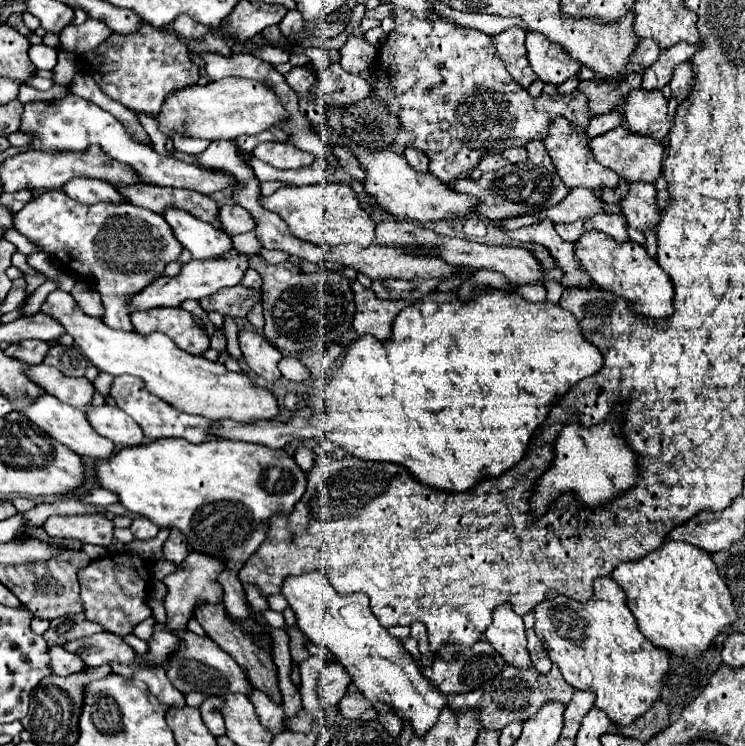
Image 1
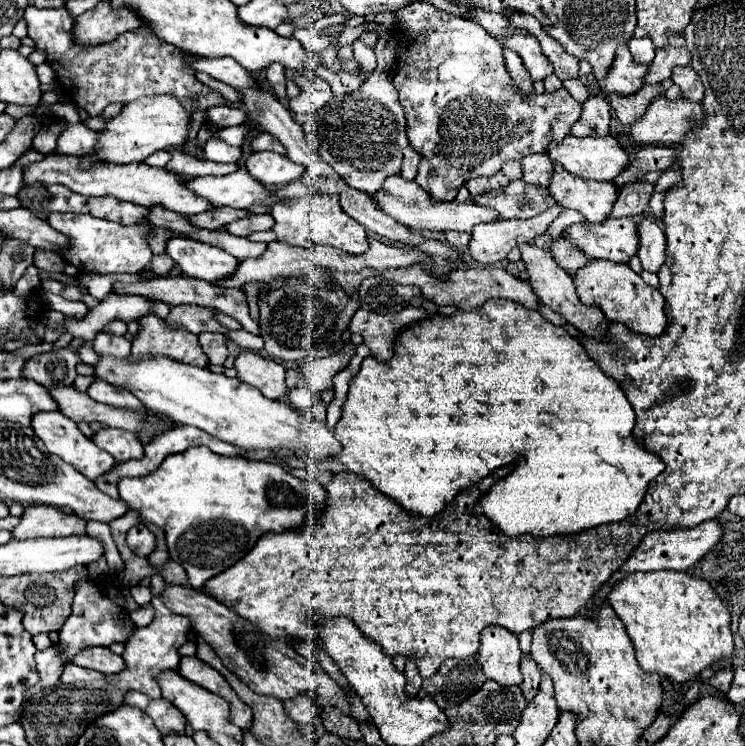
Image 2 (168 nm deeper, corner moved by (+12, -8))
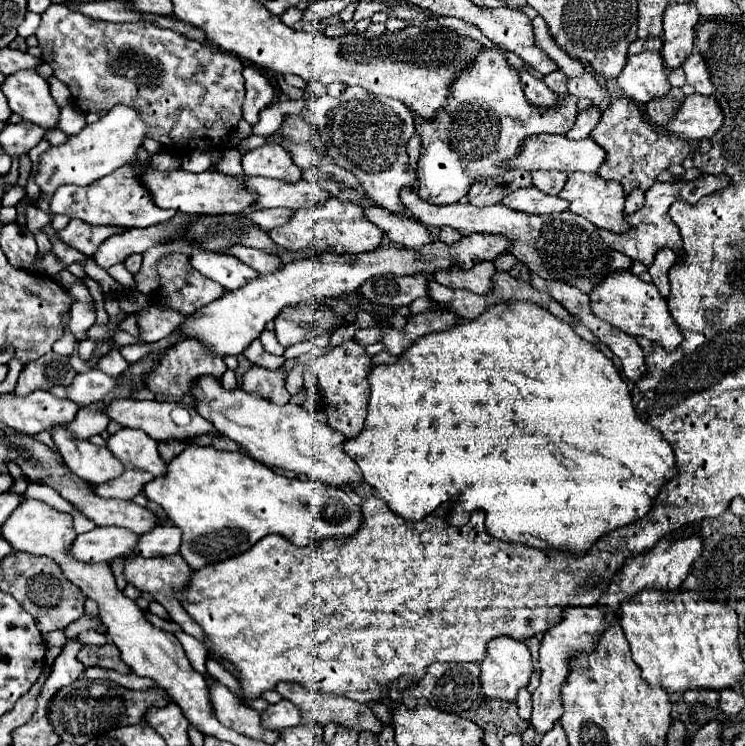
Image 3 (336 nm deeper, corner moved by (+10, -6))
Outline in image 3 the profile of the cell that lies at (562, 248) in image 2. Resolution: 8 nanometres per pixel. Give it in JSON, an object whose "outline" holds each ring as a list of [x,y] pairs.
{"outline":[[[402,188],[400,200],[406,206],[406,212],[424,226],[434,226],[434,228],[450,226],[450,228],[456,228],[464,236],[474,234],[474,232],[502,234],[514,240],[514,244],[510,246],[510,252],[518,256],[530,268],[530,272],[536,272],[542,278],[558,278],[558,280],[570,282],[572,286],[580,288],[586,294],[606,274],[614,270],[628,270],[632,266],[630,258],[626,258],[624,254],[618,254],[616,250],[610,250],[600,240],[594,224],[590,224],[586,218],[576,216],[568,210],[556,216],[530,216],[524,212],[510,210],[502,204],[494,204],[486,208],[478,208],[472,204],[434,206],[434,204],[422,202],[422,198],[418,196],[414,188]]]}

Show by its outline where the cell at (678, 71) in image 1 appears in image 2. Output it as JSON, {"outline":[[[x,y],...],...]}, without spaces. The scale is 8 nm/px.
{"outline":[[[692,66],[674,68],[672,80],[680,86],[684,98],[690,98],[694,102],[700,102],[704,98],[704,86],[700,84],[700,76],[692,70]]]}

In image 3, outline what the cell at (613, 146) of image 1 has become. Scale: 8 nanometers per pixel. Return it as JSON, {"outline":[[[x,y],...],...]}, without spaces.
{"outline":[[[534,136],[526,140],[522,146],[522,154],[514,162],[508,162],[506,168],[522,168],[522,170],[562,170],[562,172],[586,172],[596,174],[598,168],[606,162],[606,150],[596,144],[592,138],[584,140],[568,140],[566,136]]]}

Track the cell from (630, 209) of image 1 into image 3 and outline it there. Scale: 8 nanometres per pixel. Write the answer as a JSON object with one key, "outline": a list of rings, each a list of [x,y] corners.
{"outline":[[[662,248],[662,250],[658,250],[654,262],[652,262],[650,268],[648,268],[648,272],[650,272],[650,276],[652,276],[652,282],[656,284],[656,288],[660,290],[660,294],[662,294],[664,298],[668,298],[668,294],[670,294],[668,270],[670,270],[670,266],[676,262],[676,258],[678,258],[678,256],[676,256],[676,252],[674,252],[672,248]]]}

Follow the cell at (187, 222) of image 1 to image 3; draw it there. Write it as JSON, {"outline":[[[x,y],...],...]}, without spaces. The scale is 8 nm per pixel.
{"outline":[[[190,250],[190,264],[196,266],[200,274],[224,286],[224,290],[236,290],[258,276],[256,270],[250,270],[244,262],[230,254],[208,252],[208,250]]]}

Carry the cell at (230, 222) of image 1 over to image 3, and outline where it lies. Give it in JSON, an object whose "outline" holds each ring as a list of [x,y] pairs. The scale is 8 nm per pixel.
{"outline":[[[254,210],[248,214],[248,218],[252,224],[268,232],[276,226],[282,226],[282,222],[288,222],[290,214],[292,214],[290,210]]]}

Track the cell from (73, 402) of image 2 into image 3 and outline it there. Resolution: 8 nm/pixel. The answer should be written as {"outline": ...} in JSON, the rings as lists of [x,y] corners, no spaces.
{"outline":[[[126,398],[126,400],[114,400],[110,404],[106,404],[104,414],[118,422],[124,428],[140,428],[144,430],[150,438],[154,440],[168,440],[168,438],[190,438],[190,436],[202,436],[202,434],[218,434],[214,430],[214,426],[210,422],[206,422],[192,406],[186,406],[188,414],[190,414],[190,422],[188,424],[176,424],[176,420],[172,418],[172,412],[176,410],[178,404],[172,402],[156,402],[156,400],[134,400],[134,398]]]}

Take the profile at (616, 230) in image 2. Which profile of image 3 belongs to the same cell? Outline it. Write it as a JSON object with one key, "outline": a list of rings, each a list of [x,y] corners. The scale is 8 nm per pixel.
{"outline":[[[702,176],[696,178],[692,182],[656,182],[648,192],[646,192],[646,204],[626,216],[626,222],[630,224],[630,230],[626,230],[624,234],[614,234],[614,232],[606,232],[606,230],[598,230],[600,238],[604,240],[604,244],[616,252],[626,254],[630,260],[634,262],[642,262],[646,266],[650,266],[650,262],[654,260],[654,254],[662,248],[662,246],[670,246],[674,250],[682,248],[682,238],[678,232],[678,226],[672,222],[672,218],[668,216],[668,208],[676,202],[676,200],[686,200],[686,202],[698,202],[702,196],[716,192],[720,188],[724,188],[728,184],[726,176]]]}

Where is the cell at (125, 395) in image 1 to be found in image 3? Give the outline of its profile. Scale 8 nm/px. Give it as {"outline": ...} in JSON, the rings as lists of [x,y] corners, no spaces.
{"outline":[[[90,370],[84,374],[76,374],[74,382],[68,386],[68,398],[74,400],[78,406],[88,406],[106,398],[116,386],[116,378],[100,370]]]}

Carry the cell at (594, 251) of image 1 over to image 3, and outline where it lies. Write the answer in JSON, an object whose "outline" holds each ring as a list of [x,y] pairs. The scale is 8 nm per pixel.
{"outline":[[[630,270],[612,272],[600,284],[596,284],[590,292],[590,308],[598,318],[610,322],[618,330],[630,336],[646,336],[648,340],[660,342],[670,352],[682,342],[682,334],[670,316],[666,300],[660,296],[658,288],[652,282],[642,282]]]}

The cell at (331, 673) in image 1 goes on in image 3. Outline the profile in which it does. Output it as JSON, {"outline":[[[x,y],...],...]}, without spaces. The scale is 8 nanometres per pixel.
{"outline":[[[280,700],[278,704],[272,704],[266,712],[262,712],[262,726],[266,726],[268,730],[298,726],[300,720],[302,712],[290,700]]]}

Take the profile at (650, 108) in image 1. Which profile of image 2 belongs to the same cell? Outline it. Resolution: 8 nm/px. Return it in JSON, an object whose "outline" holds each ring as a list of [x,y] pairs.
{"outline":[[[660,96],[650,104],[648,112],[630,126],[630,136],[638,144],[680,144],[692,128],[692,122],[702,122],[704,116],[700,102],[684,98],[672,102]]]}

